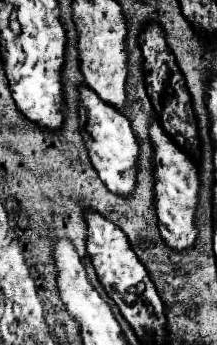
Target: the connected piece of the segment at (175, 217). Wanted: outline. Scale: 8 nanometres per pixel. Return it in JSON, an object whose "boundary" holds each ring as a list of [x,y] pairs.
{"boundary":[[[154,121],[150,125],[150,137],[154,145],[154,171],[156,171],[156,215],[158,215],[158,227],[160,235],[166,241],[166,245],[176,251],[184,253],[196,245],[198,239],[198,227],[196,227],[196,213],[198,213],[198,195],[200,195],[200,179],[198,179],[198,169],[174,145],[174,141],[162,131],[162,127]]]}

